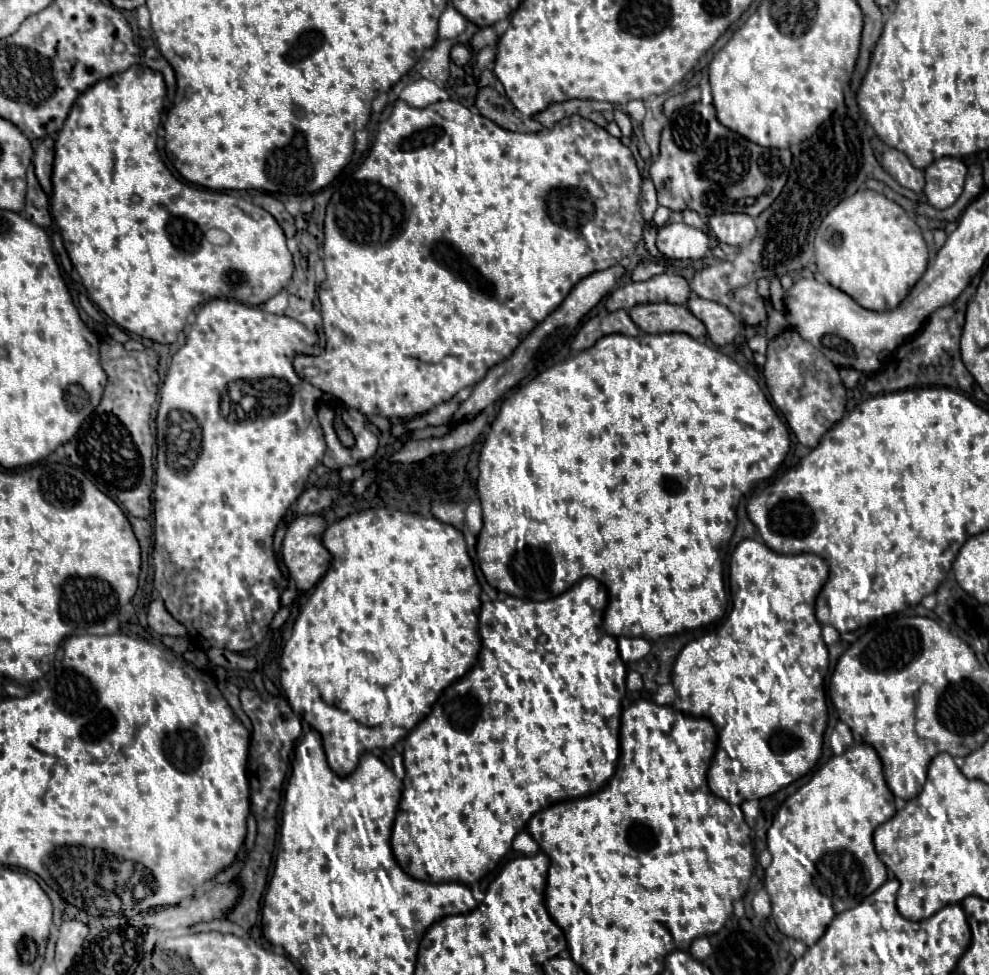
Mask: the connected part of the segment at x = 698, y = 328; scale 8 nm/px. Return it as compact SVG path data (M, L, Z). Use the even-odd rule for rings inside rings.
M647 303L629 311L633 323L645 333L687 333L693 339L705 337L705 325L685 307L671 303Z

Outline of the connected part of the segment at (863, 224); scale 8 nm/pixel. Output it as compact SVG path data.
M869 189L857 191L849 199L843 199L829 215L821 221L815 237L815 257L819 273L837 289L853 297L861 307L871 311L889 311L895 309L911 291L911 287L921 279L927 269L929 249L921 235L919 225L915 223L909 213L897 205L895 201L887 199L885 195Z

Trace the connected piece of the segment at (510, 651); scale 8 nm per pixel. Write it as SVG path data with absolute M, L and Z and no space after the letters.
M595 577L579 579L567 593L551 599L551 601L525 601L517 597L507 597L503 601L487 601L479 611L479 633L482 649L477 665L453 687L445 689L437 699L437 707L407 735L403 765L405 765L405 789L399 803L399 811L395 817L395 827L391 835L391 847L401 869L429 883L457 881L463 885L471 885L479 881L485 873L493 871L501 857L511 849L511 843L519 831L525 829L527 821L543 807L549 807L557 801L577 799L591 795L605 787L605 783L613 777L615 765L619 759L619 725L621 725L621 697L625 695L627 667L617 651L617 639L607 635L603 627L603 613L607 607L607 593L601 589L601 583Z

